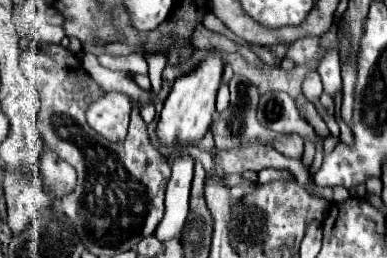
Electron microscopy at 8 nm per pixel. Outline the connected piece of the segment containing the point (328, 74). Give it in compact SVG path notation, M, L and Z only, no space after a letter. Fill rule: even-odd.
M333 51L329 55L325 55L319 63L319 69L317 73L321 75L321 81L323 81L323 91L329 95L329 97L335 97L335 93L339 93L343 89L343 83L341 83L341 69L339 69L339 55Z

